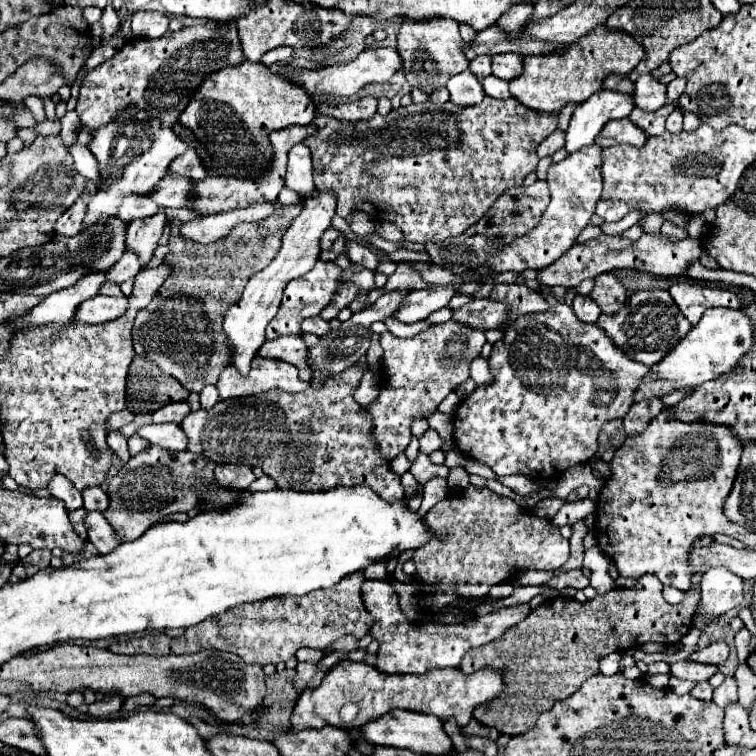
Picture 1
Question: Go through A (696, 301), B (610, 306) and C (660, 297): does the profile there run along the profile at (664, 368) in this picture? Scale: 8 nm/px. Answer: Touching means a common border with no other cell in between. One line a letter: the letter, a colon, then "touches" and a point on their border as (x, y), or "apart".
A: touches (715, 306)
B: apart
C: touches (672, 347)

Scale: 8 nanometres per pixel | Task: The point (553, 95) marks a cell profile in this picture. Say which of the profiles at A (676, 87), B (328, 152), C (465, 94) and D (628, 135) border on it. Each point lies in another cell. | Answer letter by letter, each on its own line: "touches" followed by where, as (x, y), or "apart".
A: apart
B: touches (531, 109)
C: apart
D: apart

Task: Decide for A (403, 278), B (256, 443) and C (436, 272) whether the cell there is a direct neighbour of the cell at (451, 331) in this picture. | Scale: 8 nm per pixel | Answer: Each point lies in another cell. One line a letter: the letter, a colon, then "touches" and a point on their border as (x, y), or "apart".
A: apart
B: touches (372, 436)
C: apart

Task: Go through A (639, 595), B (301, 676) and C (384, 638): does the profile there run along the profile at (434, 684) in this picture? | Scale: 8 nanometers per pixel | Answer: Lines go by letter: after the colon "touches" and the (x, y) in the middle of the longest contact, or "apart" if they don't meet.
A: touches (480, 669)
B: touches (314, 687)
C: touches (413, 672)

